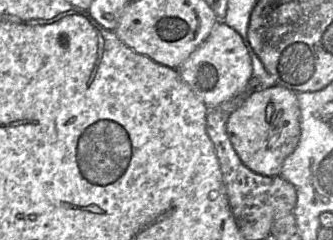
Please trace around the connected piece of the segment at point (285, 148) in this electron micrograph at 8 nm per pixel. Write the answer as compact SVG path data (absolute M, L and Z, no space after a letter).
M281 85L252 90L244 103L229 116L226 132L246 167L264 176L280 175L284 160L296 149L300 139L297 92Z

